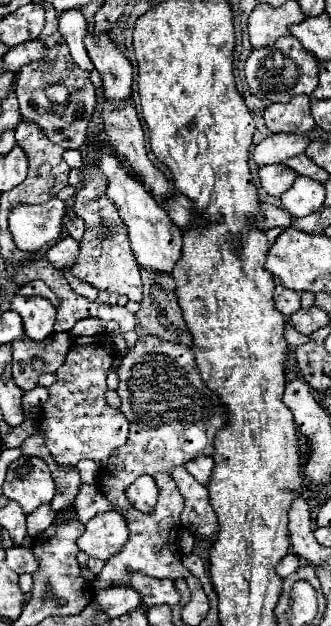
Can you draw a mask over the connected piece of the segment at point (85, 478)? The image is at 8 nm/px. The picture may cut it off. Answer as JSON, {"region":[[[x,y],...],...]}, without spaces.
{"region":[[[80,460],[78,464],[80,470],[80,480],[82,484],[96,484],[96,474],[98,474],[98,466],[92,460]]]}

